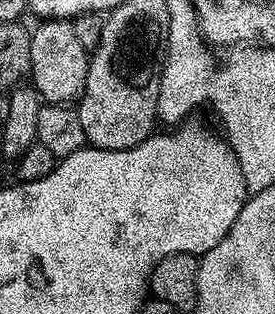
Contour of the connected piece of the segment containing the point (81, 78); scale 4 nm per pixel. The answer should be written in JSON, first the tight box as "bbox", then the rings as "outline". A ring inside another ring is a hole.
{"bbox":[28,20,90,105],"outline":[[[72,20],[46,21],[31,33],[31,63],[28,76],[42,102],[51,105],[69,105],[76,102],[85,92],[87,71],[89,70],[90,50],[84,49],[75,35]]]}

